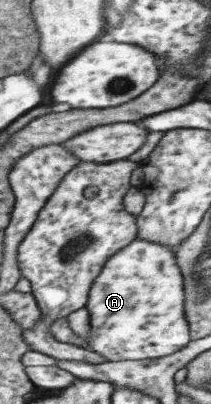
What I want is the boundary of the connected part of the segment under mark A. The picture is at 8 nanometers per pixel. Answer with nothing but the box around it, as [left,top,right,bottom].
[84,237,190,362]

